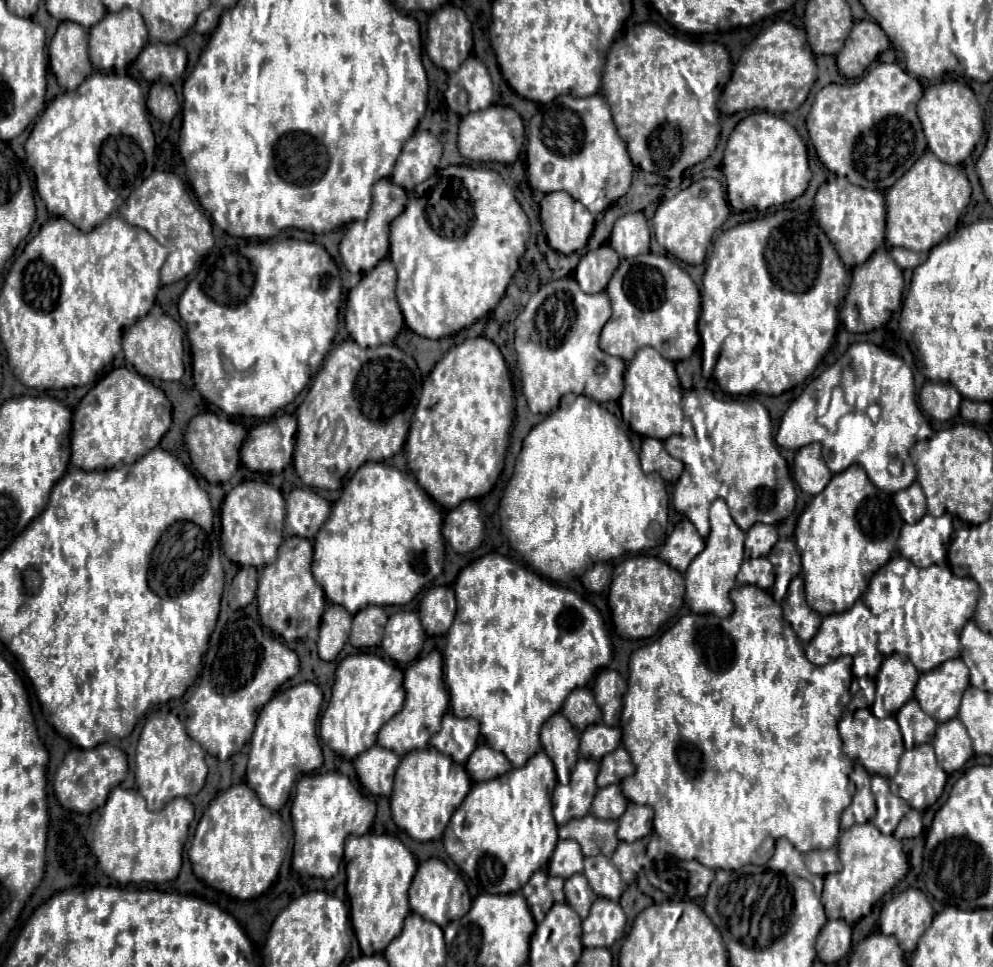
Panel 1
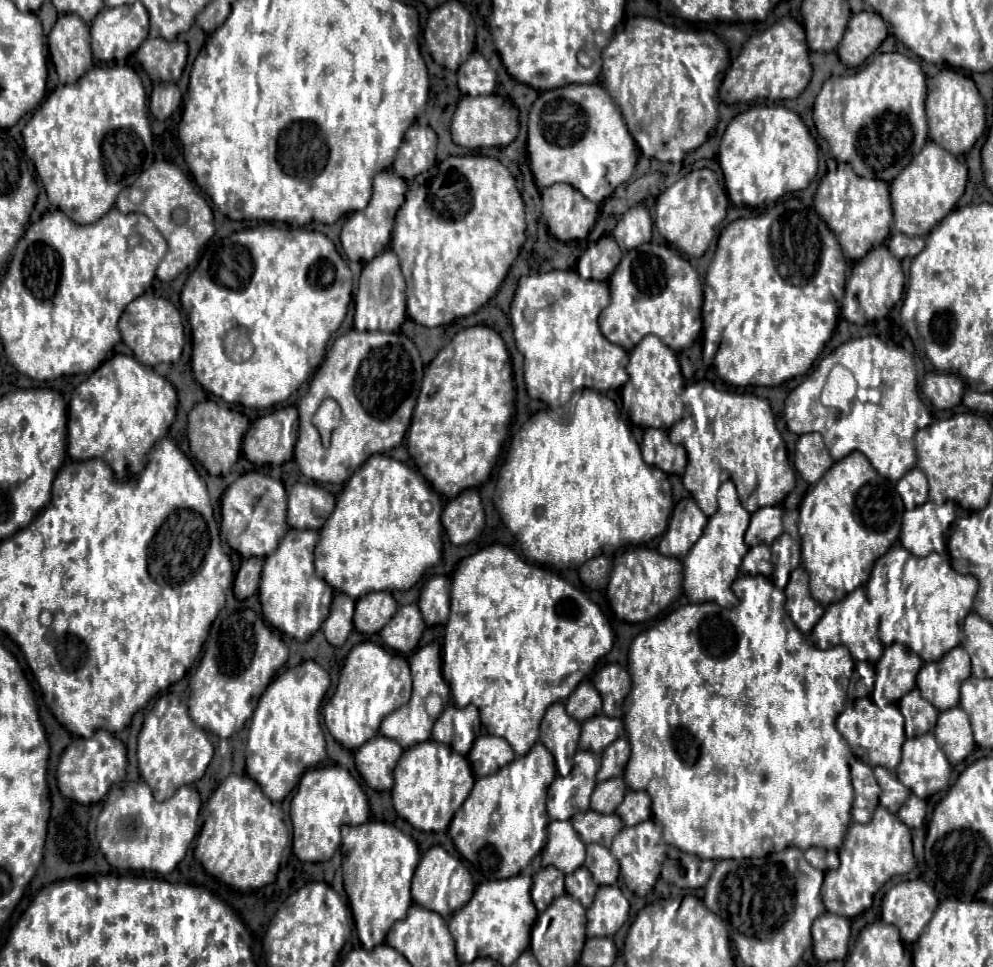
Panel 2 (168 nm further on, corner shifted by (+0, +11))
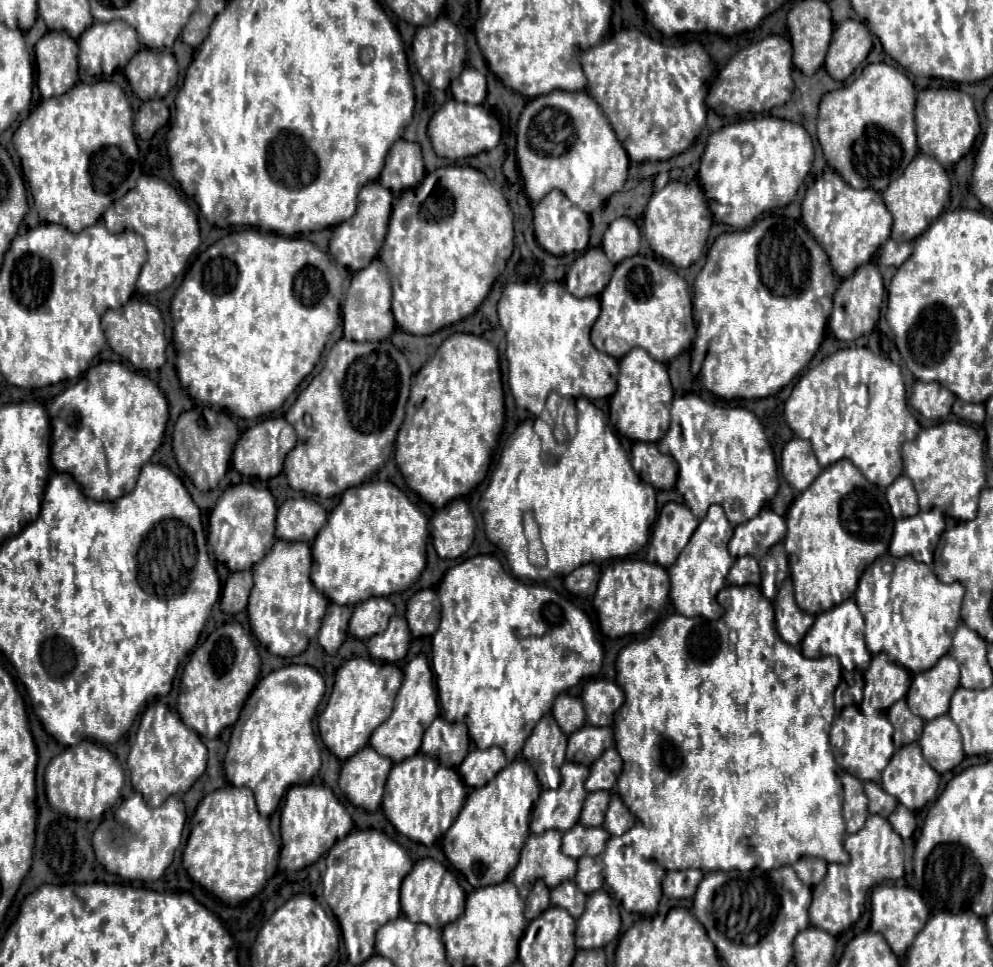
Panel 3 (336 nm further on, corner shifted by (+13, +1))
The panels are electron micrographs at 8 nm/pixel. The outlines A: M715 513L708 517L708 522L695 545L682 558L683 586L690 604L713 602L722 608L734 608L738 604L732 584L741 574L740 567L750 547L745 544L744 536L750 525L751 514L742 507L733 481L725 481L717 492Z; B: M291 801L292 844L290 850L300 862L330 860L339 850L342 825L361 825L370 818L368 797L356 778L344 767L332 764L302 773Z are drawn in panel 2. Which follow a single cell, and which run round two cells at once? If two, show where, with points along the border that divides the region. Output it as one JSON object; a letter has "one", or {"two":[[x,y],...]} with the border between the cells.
{"A":"one","B":"one"}

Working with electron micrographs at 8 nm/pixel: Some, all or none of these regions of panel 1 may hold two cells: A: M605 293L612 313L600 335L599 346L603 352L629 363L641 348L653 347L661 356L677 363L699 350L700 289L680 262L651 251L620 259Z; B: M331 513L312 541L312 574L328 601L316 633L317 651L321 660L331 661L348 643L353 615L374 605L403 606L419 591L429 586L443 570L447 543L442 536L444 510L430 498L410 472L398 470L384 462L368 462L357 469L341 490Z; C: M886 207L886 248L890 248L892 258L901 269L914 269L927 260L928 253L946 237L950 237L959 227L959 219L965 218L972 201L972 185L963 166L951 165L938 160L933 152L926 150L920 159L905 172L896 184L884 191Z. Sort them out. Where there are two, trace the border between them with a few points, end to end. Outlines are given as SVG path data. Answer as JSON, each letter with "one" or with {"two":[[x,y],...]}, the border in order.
{"A":"one","B":{"two":[[329,604],[341,605],[352,615]]},"C":{"two":[[890,249],[894,246],[899,246],[927,253]]}}

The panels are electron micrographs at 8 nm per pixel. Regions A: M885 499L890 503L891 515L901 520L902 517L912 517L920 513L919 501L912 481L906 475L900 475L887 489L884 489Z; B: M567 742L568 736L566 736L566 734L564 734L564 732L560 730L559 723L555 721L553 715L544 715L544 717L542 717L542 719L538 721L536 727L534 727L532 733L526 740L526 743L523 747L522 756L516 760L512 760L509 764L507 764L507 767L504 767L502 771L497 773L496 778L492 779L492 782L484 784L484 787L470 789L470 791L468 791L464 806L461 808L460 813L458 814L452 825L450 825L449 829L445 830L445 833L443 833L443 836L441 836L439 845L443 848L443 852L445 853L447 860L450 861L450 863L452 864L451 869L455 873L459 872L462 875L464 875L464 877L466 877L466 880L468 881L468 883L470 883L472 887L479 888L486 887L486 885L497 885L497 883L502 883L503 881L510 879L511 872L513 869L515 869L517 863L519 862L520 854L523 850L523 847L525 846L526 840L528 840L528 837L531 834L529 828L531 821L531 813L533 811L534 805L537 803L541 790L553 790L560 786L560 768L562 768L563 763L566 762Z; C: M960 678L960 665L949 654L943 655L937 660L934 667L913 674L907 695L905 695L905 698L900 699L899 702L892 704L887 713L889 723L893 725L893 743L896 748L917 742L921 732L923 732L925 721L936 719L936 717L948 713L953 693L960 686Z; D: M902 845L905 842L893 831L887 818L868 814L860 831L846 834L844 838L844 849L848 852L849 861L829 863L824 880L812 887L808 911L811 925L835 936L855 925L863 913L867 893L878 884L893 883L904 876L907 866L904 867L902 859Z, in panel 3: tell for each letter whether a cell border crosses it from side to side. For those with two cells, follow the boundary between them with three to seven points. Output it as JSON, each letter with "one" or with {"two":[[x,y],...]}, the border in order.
{"A":"one","B":{"two":[[522,755],[534,769],[541,789]]},"C":{"two":[[905,698],[904,700],[909,709],[924,722]]},"D":"one"}

